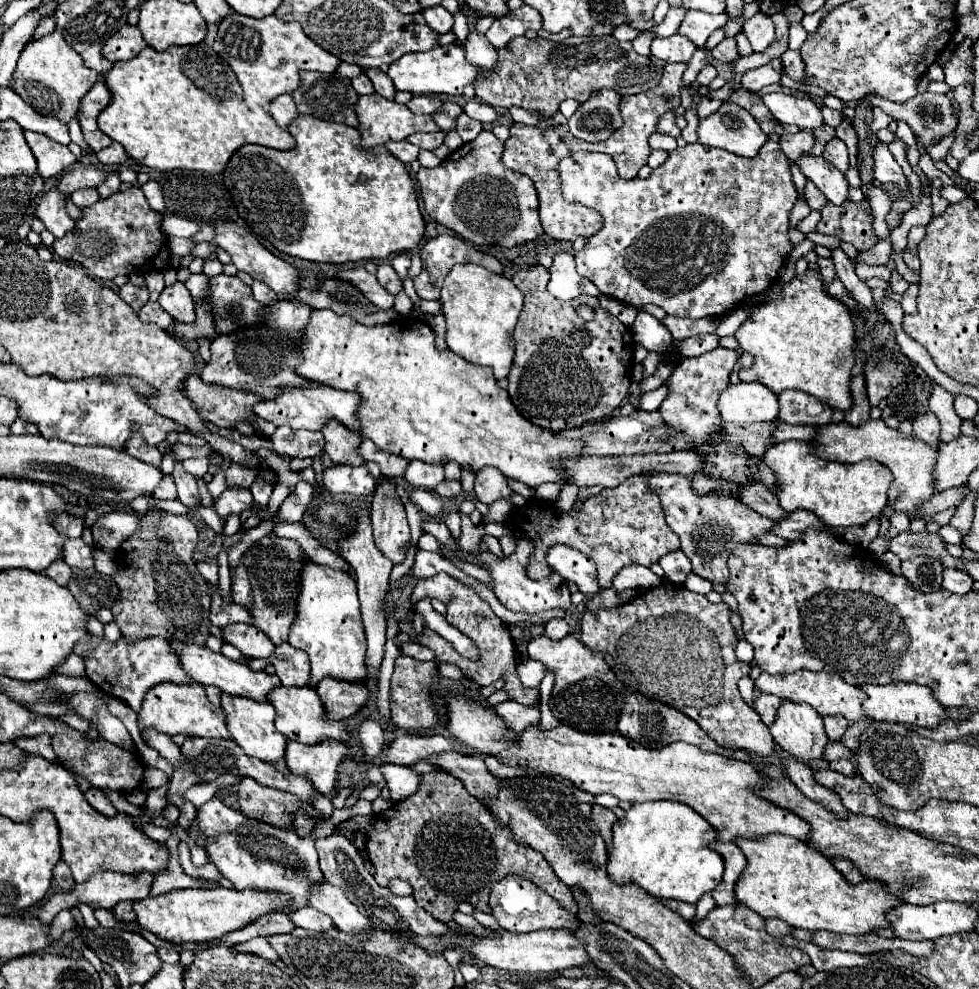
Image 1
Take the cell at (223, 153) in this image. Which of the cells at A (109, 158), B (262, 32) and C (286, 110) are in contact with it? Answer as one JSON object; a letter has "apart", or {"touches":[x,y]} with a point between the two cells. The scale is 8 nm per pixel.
{"A":{"touches":[123,148]},"B":{"touches":[237,80]},"C":{"touches":[275,120]}}

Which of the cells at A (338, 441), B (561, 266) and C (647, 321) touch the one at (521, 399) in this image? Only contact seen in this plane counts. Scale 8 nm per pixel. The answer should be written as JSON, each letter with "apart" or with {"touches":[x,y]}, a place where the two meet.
{"A":"apart","B":{"touches":[565,299]},"C":{"touches":[632,336]}}

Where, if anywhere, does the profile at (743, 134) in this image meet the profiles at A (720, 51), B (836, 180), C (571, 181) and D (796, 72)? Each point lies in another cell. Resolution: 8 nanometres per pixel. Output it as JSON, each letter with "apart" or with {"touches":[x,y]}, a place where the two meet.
{"A":"apart","B":"apart","C":{"touches":[733,152]},"D":"apart"}

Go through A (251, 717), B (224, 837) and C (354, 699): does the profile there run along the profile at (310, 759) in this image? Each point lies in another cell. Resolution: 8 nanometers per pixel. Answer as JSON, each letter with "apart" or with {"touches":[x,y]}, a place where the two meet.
{"A":{"touches":[285,751]},"B":"apart","C":"apart"}

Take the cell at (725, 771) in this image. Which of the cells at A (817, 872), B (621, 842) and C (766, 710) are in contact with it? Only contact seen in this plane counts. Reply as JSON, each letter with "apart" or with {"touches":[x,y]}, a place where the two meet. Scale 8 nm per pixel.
{"A":{"touches":[770,834]},"B":{"touches":[689,806]},"C":"apart"}

